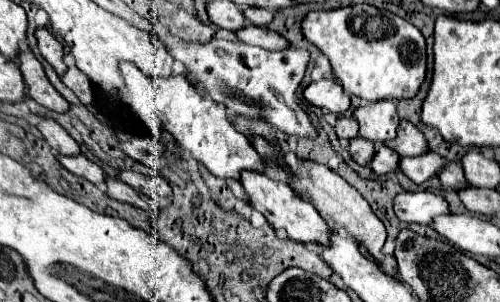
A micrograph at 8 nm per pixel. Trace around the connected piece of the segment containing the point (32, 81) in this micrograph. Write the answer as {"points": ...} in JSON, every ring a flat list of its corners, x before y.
{"points":[[21,49,17,55,23,79,27,83,27,93,41,103,43,107,51,109,51,111,67,111,69,103,55,91,55,87,49,83,43,65,37,61,37,57,33,55,31,49]]}

